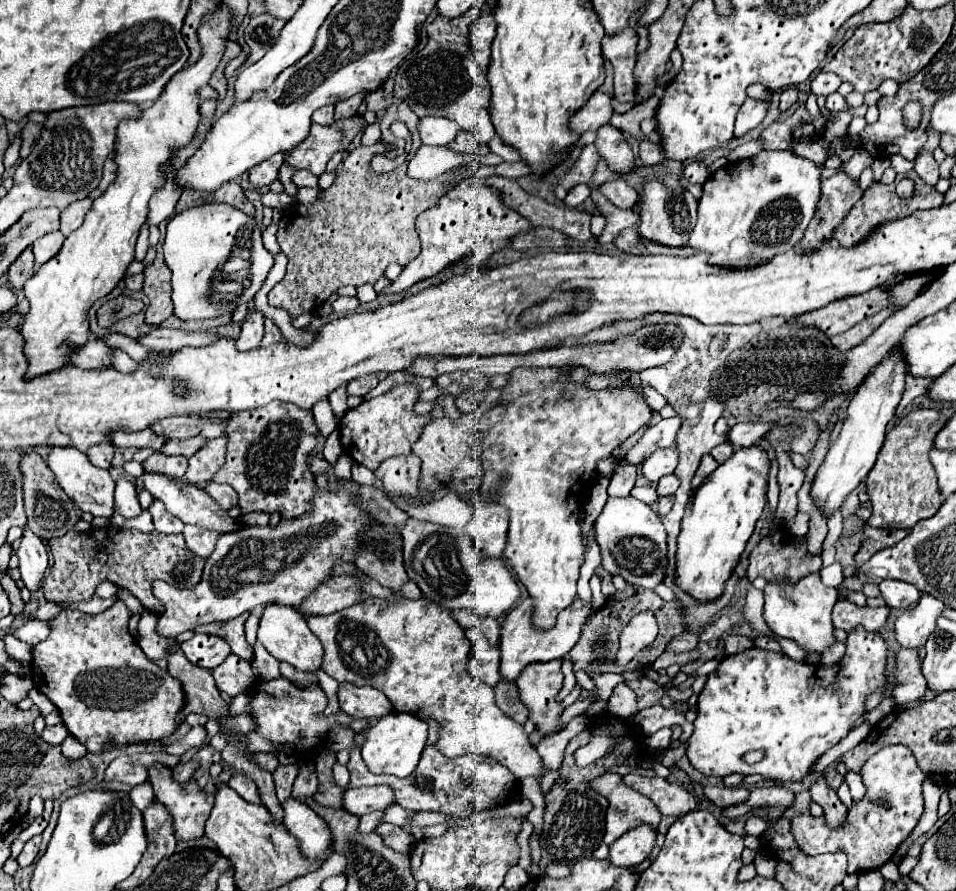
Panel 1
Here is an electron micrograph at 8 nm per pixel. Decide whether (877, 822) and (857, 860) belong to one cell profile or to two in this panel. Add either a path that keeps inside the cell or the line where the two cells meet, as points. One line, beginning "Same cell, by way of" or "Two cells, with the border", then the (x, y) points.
Same cell, by way of (877, 842)

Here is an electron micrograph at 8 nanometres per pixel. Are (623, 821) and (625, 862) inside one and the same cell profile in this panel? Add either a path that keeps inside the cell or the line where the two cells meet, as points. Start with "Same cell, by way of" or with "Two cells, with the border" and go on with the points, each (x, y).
Two cells, with the border (610, 845), (618, 840), (622, 834), (642, 824), (651, 824), (656, 827)

